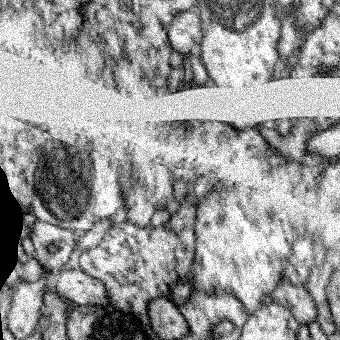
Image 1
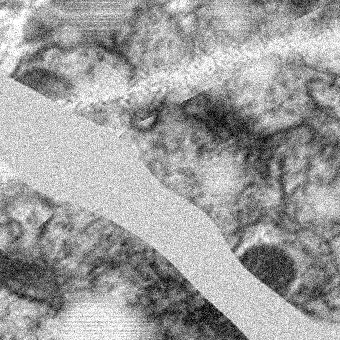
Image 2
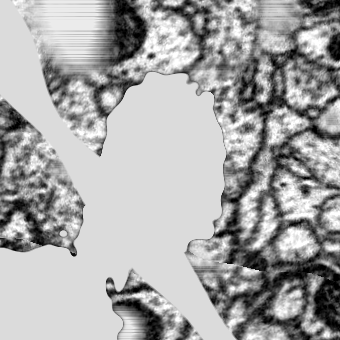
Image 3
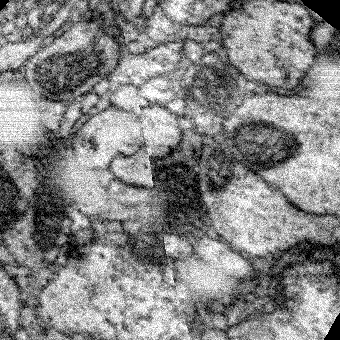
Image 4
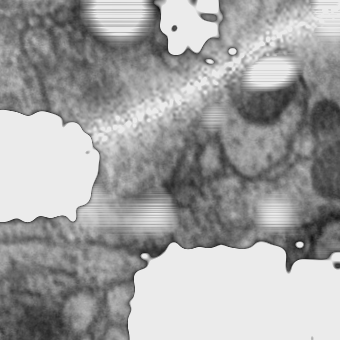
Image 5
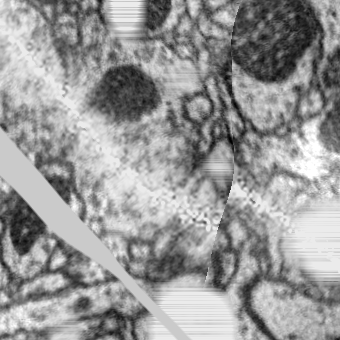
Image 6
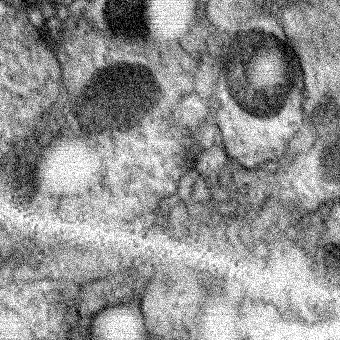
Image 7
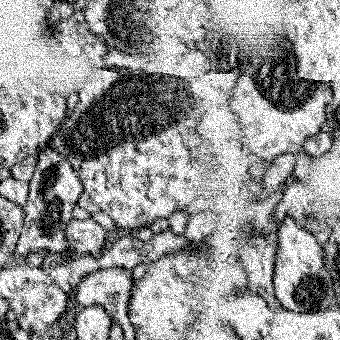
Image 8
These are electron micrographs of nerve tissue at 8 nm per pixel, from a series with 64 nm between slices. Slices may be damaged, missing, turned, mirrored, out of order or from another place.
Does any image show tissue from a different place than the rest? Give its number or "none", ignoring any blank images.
4

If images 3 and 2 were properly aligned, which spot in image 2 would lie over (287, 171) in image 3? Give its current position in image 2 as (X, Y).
(316, 82)

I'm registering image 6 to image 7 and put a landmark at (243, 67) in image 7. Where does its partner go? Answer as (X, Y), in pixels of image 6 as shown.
(247, 35)

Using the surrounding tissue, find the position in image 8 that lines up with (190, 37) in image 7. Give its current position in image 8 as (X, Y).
(184, 21)

